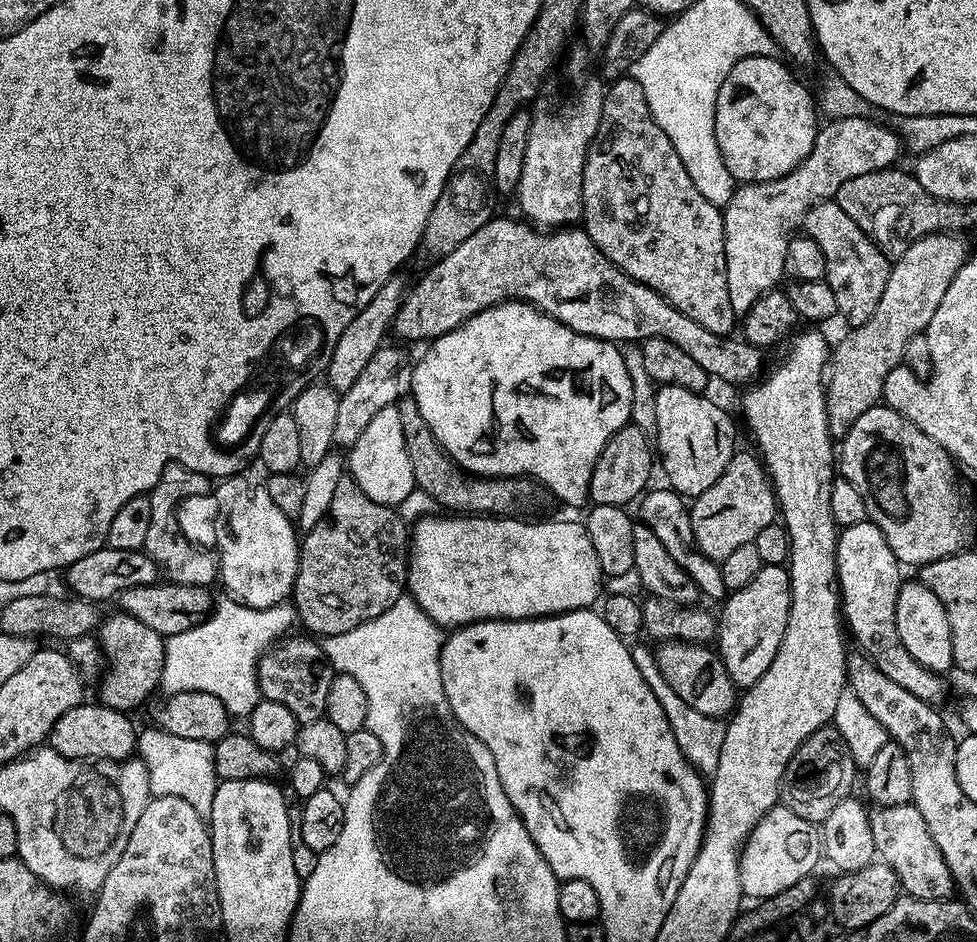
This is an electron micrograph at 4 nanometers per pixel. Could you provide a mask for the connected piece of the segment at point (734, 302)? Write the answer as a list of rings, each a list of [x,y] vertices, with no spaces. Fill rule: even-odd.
[[[865,115],[858,116],[837,116],[829,119],[828,125],[821,127],[817,131],[814,138],[814,146],[810,150],[810,154],[806,157],[801,164],[794,170],[790,170],[790,174],[786,174],[777,180],[767,180],[766,182],[758,182],[757,184],[740,184],[737,187],[736,193],[730,198],[730,202],[724,205],[722,211],[724,214],[724,245],[726,246],[726,286],[730,290],[730,306],[736,311],[737,317],[743,318],[747,315],[748,311],[759,296],[764,295],[766,292],[771,292],[777,287],[776,284],[779,280],[785,279],[784,263],[786,262],[786,246],[788,245],[789,237],[797,231],[798,225],[803,221],[804,215],[810,211],[815,204],[821,202],[828,202],[835,197],[836,192],[842,186],[842,182],[850,182],[850,178],[858,178],[861,174],[874,174],[883,168],[893,167],[897,163],[896,160],[900,156],[900,140],[888,128],[883,128],[880,124],[875,124],[872,120],[866,120]]]

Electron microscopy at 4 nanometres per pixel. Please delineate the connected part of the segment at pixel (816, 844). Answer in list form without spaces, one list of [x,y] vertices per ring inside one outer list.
[[[784,806],[772,809],[769,815],[763,816],[754,826],[754,830],[744,841],[740,853],[740,886],[745,897],[753,896],[756,902],[767,902],[773,896],[782,894],[794,882],[802,882],[813,875],[812,864],[822,860],[822,841],[813,825],[805,822],[802,818],[791,815]]]

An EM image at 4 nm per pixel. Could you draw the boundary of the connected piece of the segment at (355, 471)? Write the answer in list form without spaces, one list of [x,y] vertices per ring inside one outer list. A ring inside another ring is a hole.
[[[395,407],[382,410],[366,426],[358,442],[350,445],[346,456],[346,468],[353,480],[374,502],[400,506],[416,488],[414,470],[410,466],[410,454],[406,454],[406,438],[402,438],[402,418]]]

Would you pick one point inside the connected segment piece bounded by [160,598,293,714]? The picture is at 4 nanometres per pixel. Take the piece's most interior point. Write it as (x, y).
(219, 656)

